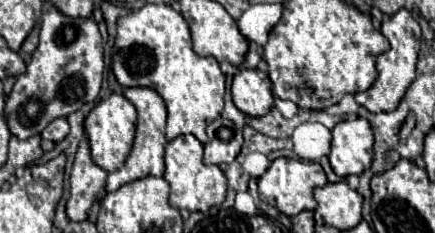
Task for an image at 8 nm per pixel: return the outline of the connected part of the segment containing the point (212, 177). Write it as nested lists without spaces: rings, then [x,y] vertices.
[[[181,135],[167,143],[165,147],[165,181],[171,187],[169,203],[177,209],[187,211],[209,211],[213,205],[221,205],[227,193],[227,179],[217,165],[203,163],[203,143],[199,143],[193,135]]]

